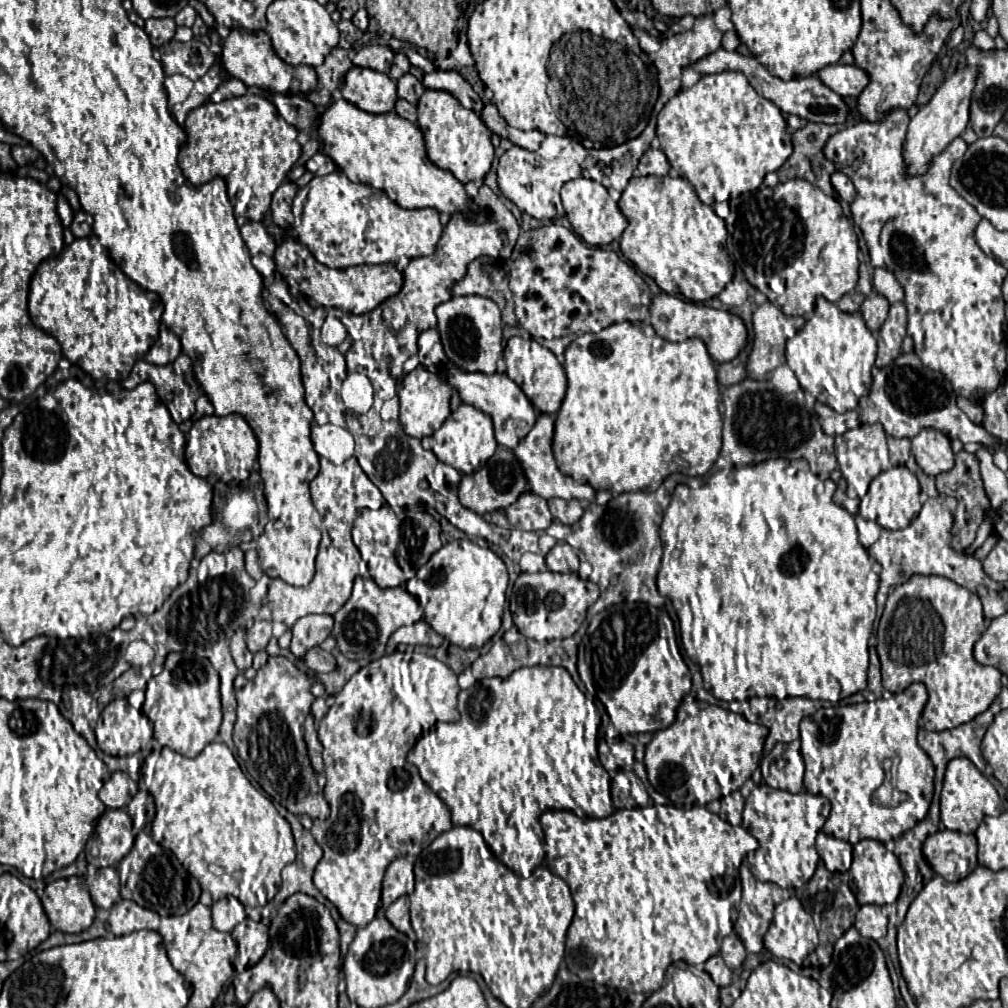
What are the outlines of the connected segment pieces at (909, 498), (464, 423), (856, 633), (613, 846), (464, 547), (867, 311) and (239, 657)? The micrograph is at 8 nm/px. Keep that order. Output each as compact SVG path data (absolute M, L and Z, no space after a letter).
M893 467L879 473L869 485L867 495L860 501L858 514L864 519L873 519L885 529L903 529L921 511L919 481L907 467Z
M461 403L455 413L451 413L445 423L433 433L433 453L439 461L455 467L459 473L469 475L471 471L479 469L487 459L495 453L497 441L493 433L493 423L489 415L483 415L483 411Z
M767 459L749 467L735 467L725 483L713 485L705 483L697 489L687 485L677 485L671 505L665 511L661 523L661 541L663 541L663 565L657 575L659 593L669 597L679 615L679 627L682 647L689 658L695 661L701 670L704 688L723 701L745 701L752 697L807 697L807 699L825 699L837 703L857 691L867 687L867 665L869 653L867 643L873 631L875 621L875 593L879 587L879 575L871 569L871 559L863 545L859 543L858 531L853 515L845 507L835 507L833 493L837 485L831 479L821 481L819 475L811 473L805 459Z
M647 805L619 809L605 819L581 819L573 811L545 811L541 815L541 827L545 833L547 867L569 885L575 901L575 917L565 941L565 963L569 971L591 977L595 983L635 993L661 989L665 971L675 961L701 965L711 955L719 953L721 940L734 930L733 918L737 910L732 907L729 911L729 901L713 895L709 887L711 883L721 887L721 881L723 887L731 887L731 879L737 877L743 857L759 847L757 839L747 829L731 827L704 806L687 809L675 805Z
M469 539L443 545L417 575L407 581L407 591L425 611L425 621L447 641L463 649L483 647L501 627L509 577L505 563L491 551Z
M869 295L861 303L861 315L871 333L877 333L889 313L889 301L883 295Z
M237 629L237 633L231 637L231 653L235 659L235 665L243 671L247 667L251 667L253 663L253 653L247 649L245 645L245 631Z

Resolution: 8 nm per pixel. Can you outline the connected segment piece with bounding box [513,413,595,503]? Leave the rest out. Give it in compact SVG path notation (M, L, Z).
M539 413L533 429L517 443L517 447L513 449L513 455L519 459L523 473L527 477L527 483L531 487L533 493L541 495L543 499L551 499L551 497L561 497L561 499L589 499L593 503L595 499L595 491L591 485L581 485L575 479L571 479L569 475L563 475L557 469L553 451L551 451L551 439L553 439L553 425L555 425L555 417L547 415L547 413Z

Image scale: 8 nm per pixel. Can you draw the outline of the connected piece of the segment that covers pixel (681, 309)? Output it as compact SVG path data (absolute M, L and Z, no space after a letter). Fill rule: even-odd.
M659 293L651 299L649 305L649 323L655 329L655 333L667 341L685 341L689 337L697 337L705 343L709 355L717 361L717 363L725 363L737 357L737 353L745 347L747 343L747 329L743 325L743 321L729 313L729 311L721 311L721 309L713 309L713 307L705 307L701 303L693 303L693 301L683 301L679 297L667 295L667 293Z

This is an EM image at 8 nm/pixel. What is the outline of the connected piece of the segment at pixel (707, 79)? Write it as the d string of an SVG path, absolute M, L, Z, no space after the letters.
M737 71L703 75L691 89L681 91L669 99L657 115L657 139L661 141L661 151L667 155L671 167L681 175L673 179L698 201L701 199L707 209L713 209L709 207L713 203L729 201L741 193L755 191L761 185L765 173L777 171L793 151L783 113L774 103L755 93L747 77Z

